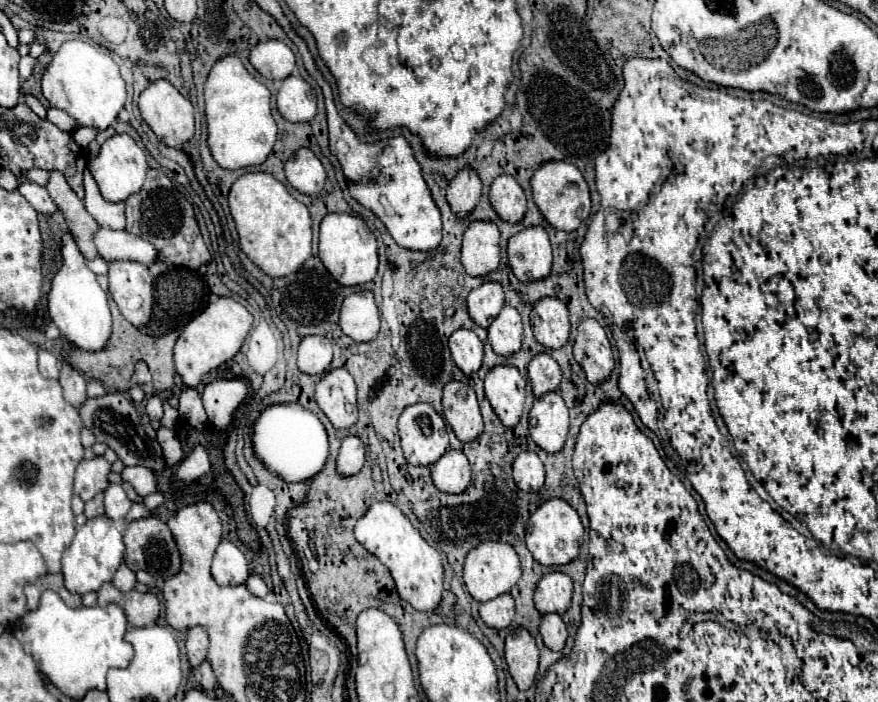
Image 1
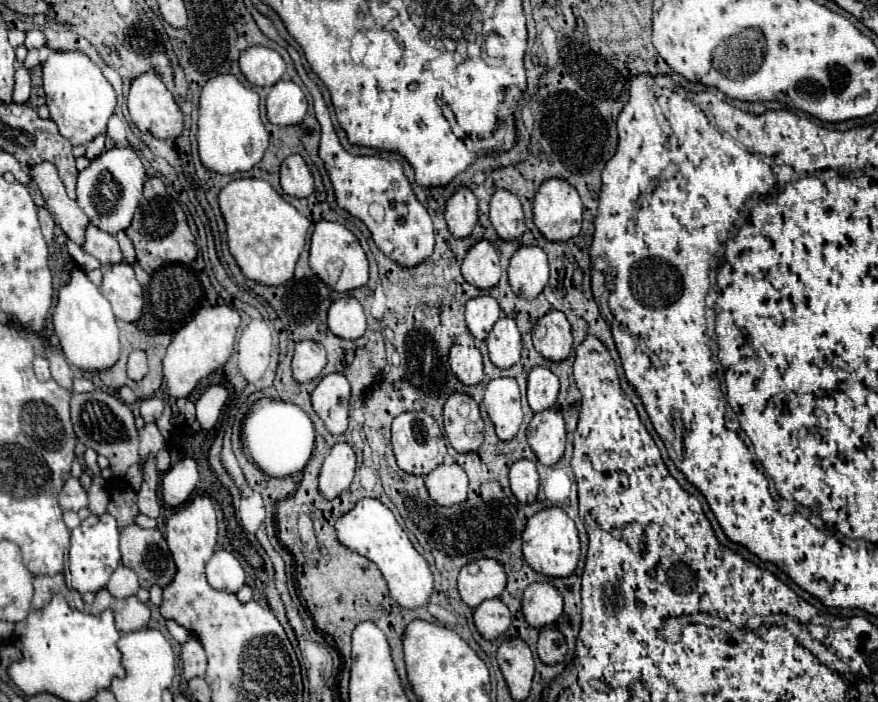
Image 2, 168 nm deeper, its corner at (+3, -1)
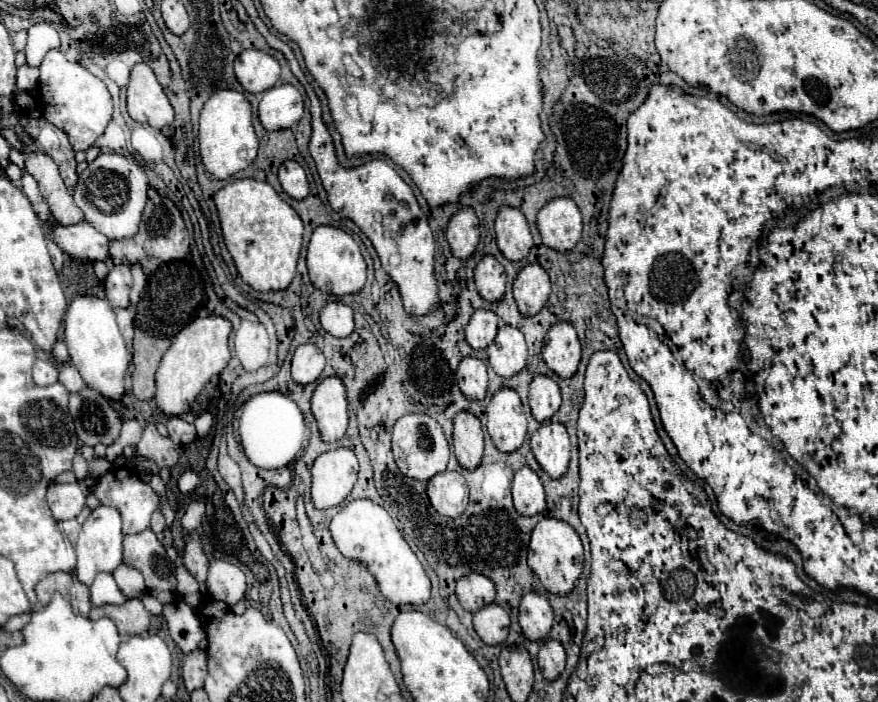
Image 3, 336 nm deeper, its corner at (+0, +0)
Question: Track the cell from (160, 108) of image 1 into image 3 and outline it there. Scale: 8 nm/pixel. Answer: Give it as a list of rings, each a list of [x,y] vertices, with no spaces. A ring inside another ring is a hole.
[[[137,63],[131,69],[127,85],[127,111],[131,119],[147,123],[155,129],[163,129],[173,123],[173,107],[147,63]]]

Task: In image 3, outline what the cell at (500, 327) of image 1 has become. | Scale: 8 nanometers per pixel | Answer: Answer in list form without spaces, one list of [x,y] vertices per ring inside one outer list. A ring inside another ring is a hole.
[[[501,325],[497,331],[495,341],[487,347],[489,363],[499,377],[513,377],[517,375],[527,361],[527,345],[523,333],[517,333],[511,325]]]

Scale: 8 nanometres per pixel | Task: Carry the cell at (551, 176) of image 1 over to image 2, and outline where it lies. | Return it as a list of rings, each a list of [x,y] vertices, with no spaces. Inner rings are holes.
[[[548,178],[534,196],[534,222],[554,242],[578,236],[582,226],[582,200],[578,190],[564,178]]]

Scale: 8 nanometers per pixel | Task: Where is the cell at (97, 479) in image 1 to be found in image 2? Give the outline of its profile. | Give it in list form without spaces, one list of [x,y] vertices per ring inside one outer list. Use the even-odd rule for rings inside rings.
[[[68,478],[58,496],[58,502],[60,502],[62,510],[74,510],[74,512],[88,506],[88,496],[86,496],[82,482],[78,478]]]

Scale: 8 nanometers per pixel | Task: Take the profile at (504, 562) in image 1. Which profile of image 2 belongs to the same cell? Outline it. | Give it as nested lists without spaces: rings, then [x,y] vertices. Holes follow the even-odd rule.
[[[480,558],[460,570],[458,590],[470,608],[476,608],[482,600],[498,598],[504,588],[506,572],[496,558]]]

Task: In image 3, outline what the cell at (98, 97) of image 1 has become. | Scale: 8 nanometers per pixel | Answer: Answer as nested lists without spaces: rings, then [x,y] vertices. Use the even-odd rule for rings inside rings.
[[[51,49],[47,53],[39,71],[39,97],[43,105],[43,117],[67,133],[73,151],[87,151],[97,141],[97,137],[103,135],[107,123],[111,121],[113,101],[105,83],[91,75],[77,61],[67,61],[59,49]]]

